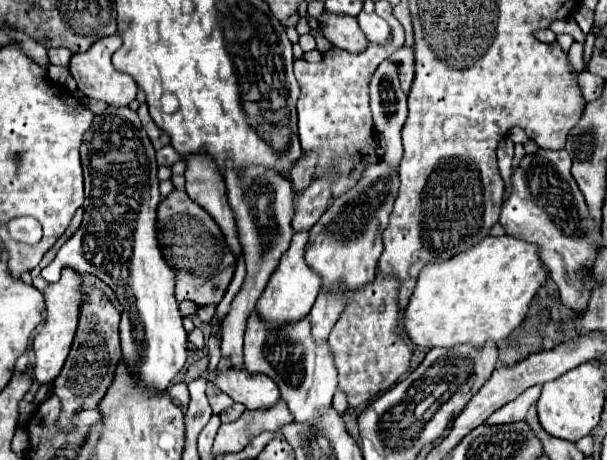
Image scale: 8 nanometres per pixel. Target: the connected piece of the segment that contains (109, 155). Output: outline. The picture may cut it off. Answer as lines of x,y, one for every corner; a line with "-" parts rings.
108,107
102,115
98,115
92,123
92,129
84,133
84,141
80,147
82,167
84,167
84,219
78,231
60,247
56,259
42,269
42,277
48,283
56,283
60,279
62,269
76,269
78,273
92,273
100,277
106,285
110,285
118,301
122,305
122,321
120,321
120,341
122,341
122,357
124,365
130,371
132,379
146,385
146,389
164,393
170,383
178,377
178,373
186,367
186,345
188,335
182,327
182,315
178,311
178,301
174,297
174,271
162,259
156,241
156,205
162,201
158,193
156,179
156,157
148,135
144,133
138,113
130,107

